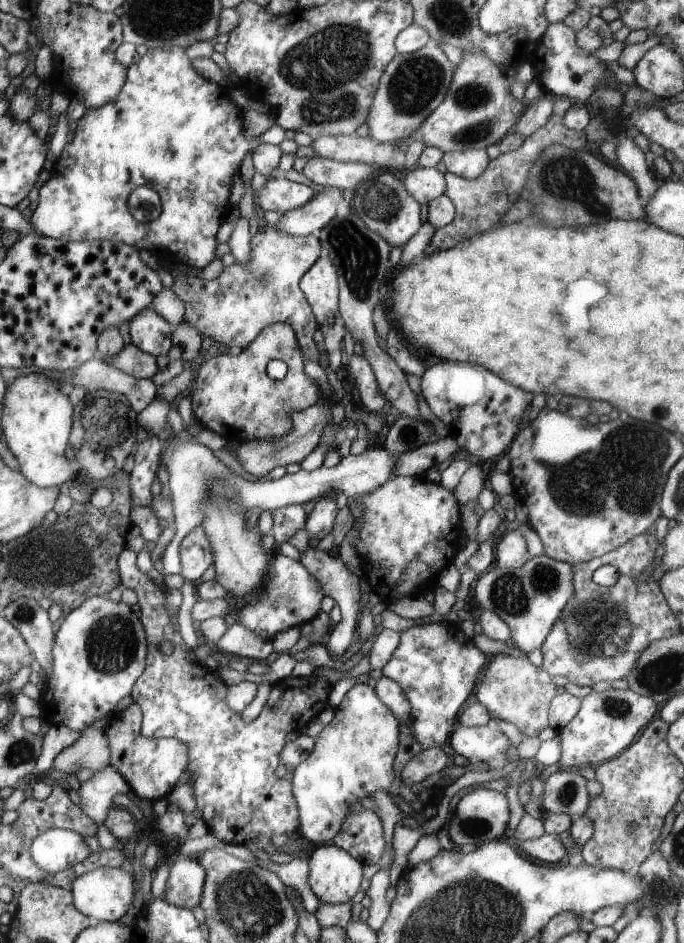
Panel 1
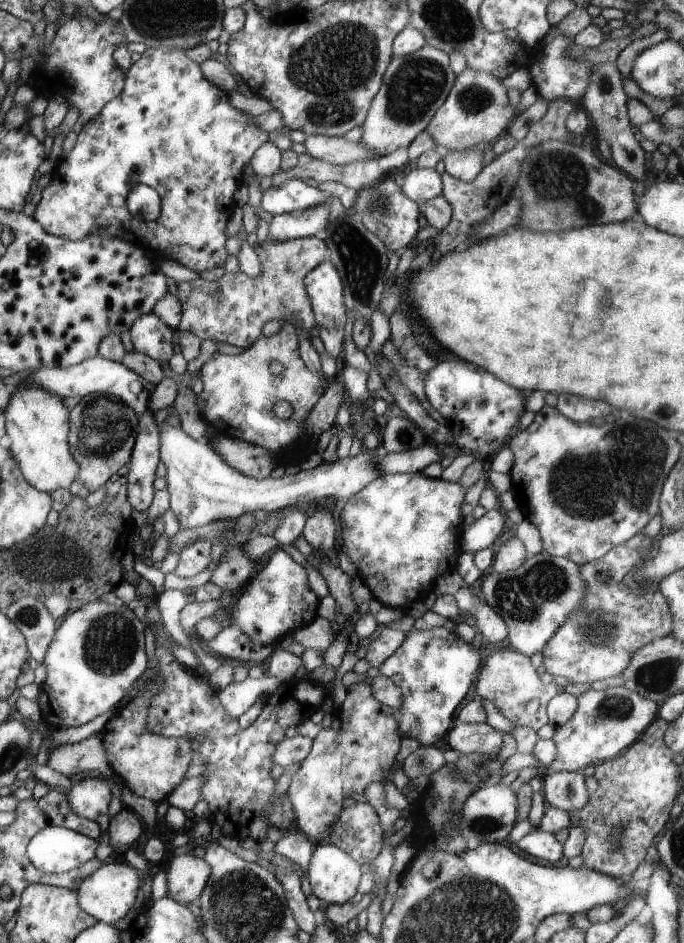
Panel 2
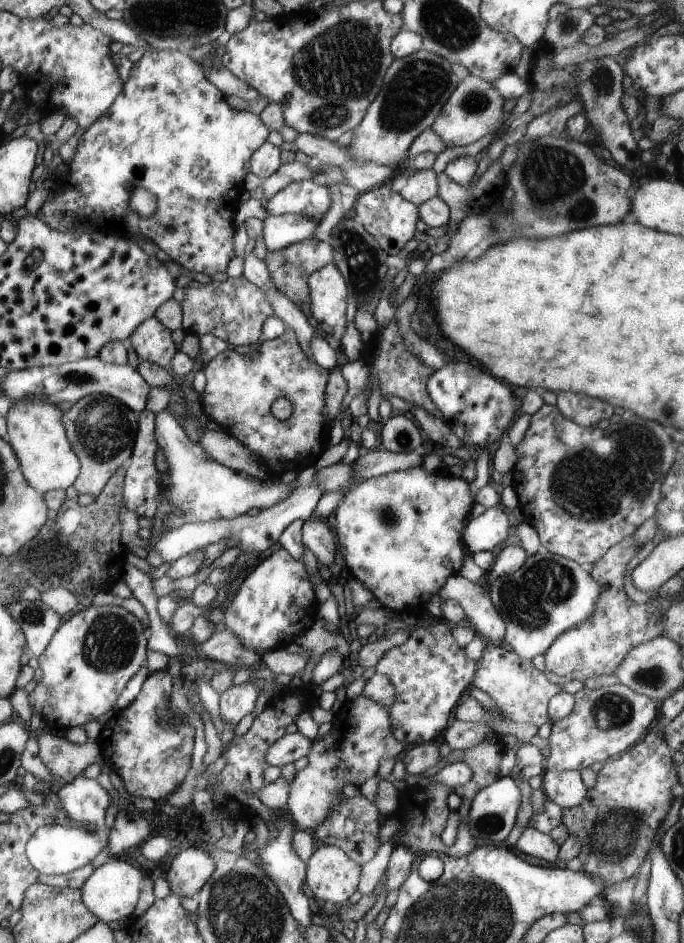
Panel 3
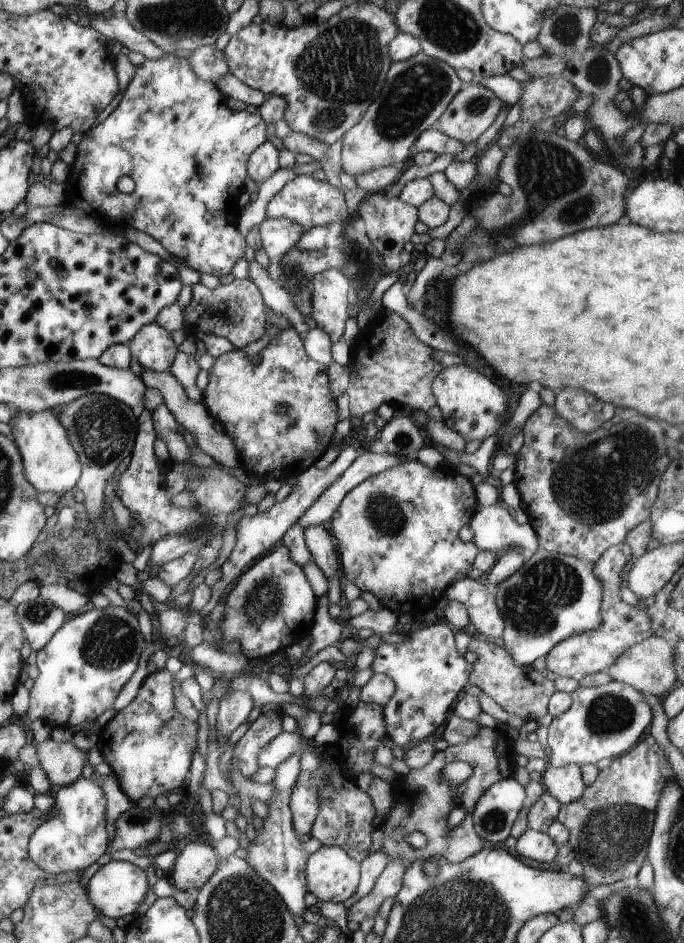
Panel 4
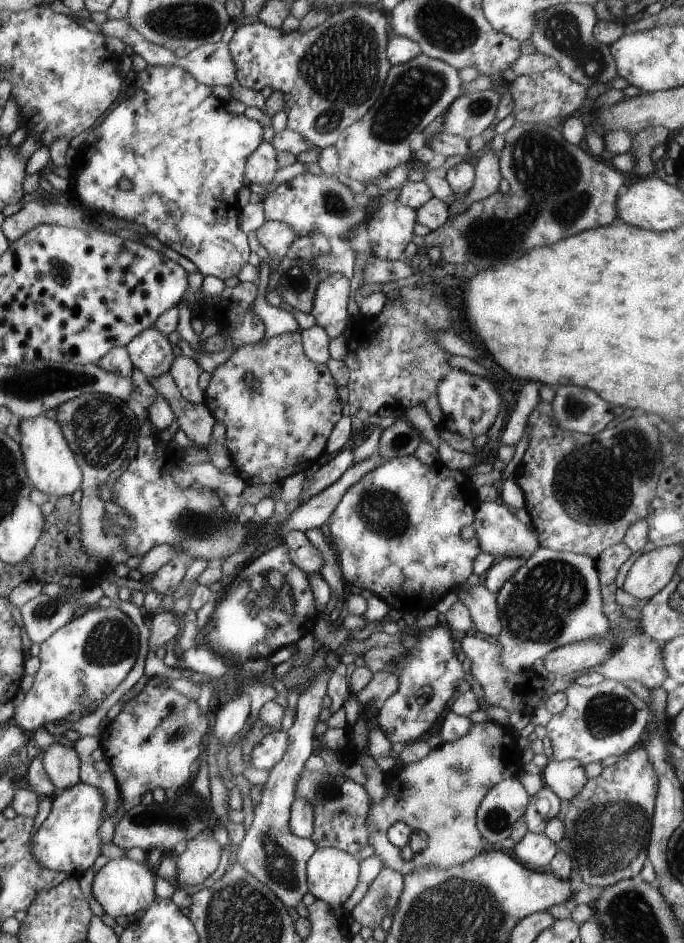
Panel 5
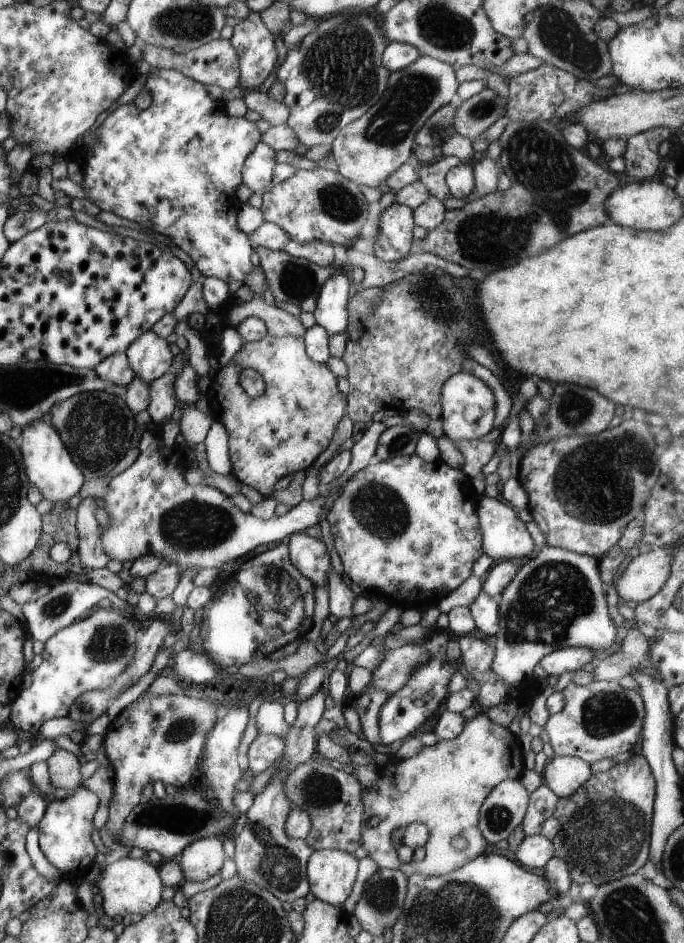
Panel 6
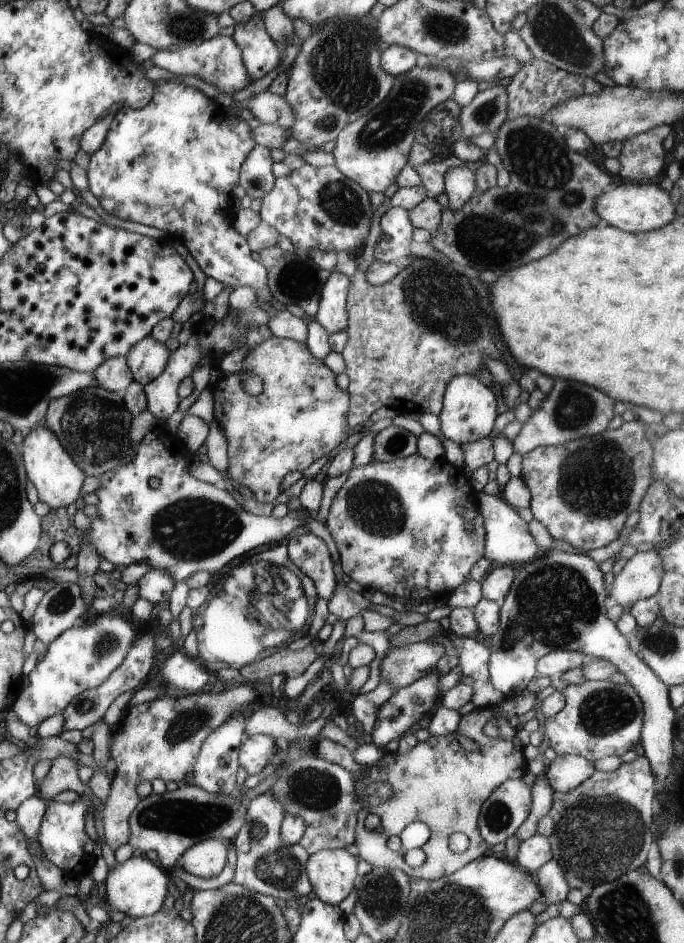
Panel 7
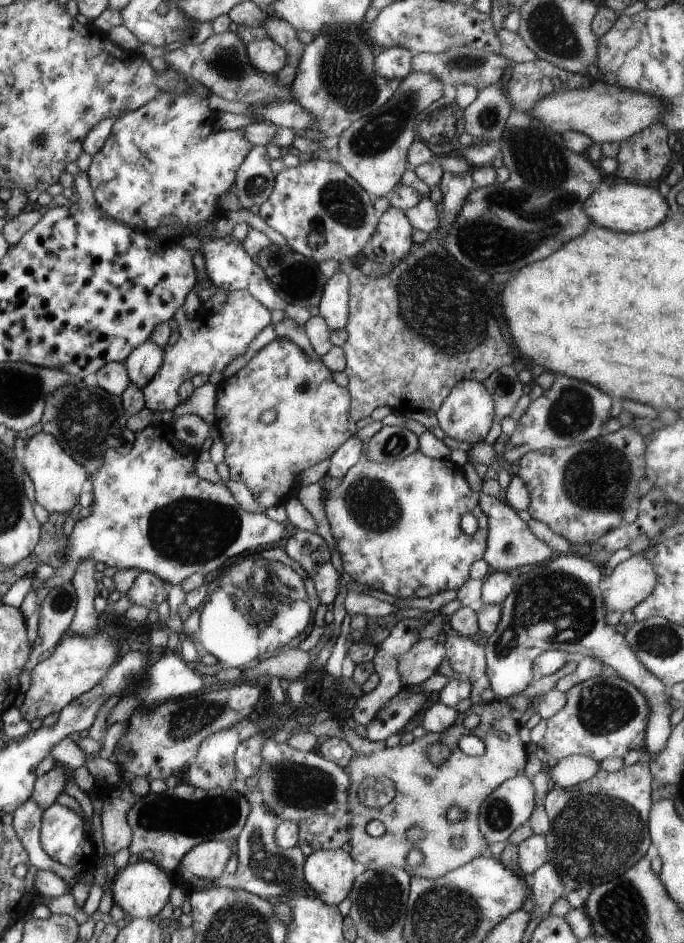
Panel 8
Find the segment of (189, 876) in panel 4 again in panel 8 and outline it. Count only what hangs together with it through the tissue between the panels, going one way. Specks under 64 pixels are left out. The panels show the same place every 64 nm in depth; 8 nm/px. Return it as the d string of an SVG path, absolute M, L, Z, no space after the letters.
M204 841L191 848L182 857L180 869L186 875L216 879L223 874L232 853L234 853L233 844L227 841Z

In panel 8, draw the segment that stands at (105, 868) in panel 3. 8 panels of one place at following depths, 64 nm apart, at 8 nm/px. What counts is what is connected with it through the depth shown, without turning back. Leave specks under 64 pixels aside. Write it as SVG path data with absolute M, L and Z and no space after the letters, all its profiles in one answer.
M139 858L134 864L128 863L115 874L113 880L107 886L113 896L114 904L117 904L127 915L127 918L160 917L167 913L167 904L172 890L172 882L163 868L160 868L156 862Z

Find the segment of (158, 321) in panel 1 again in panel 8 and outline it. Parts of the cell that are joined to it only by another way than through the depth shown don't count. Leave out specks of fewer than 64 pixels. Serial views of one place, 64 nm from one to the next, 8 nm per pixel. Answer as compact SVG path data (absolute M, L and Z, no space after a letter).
M152 339L139 344L125 358L129 379L143 389L158 374L165 357L165 349Z

